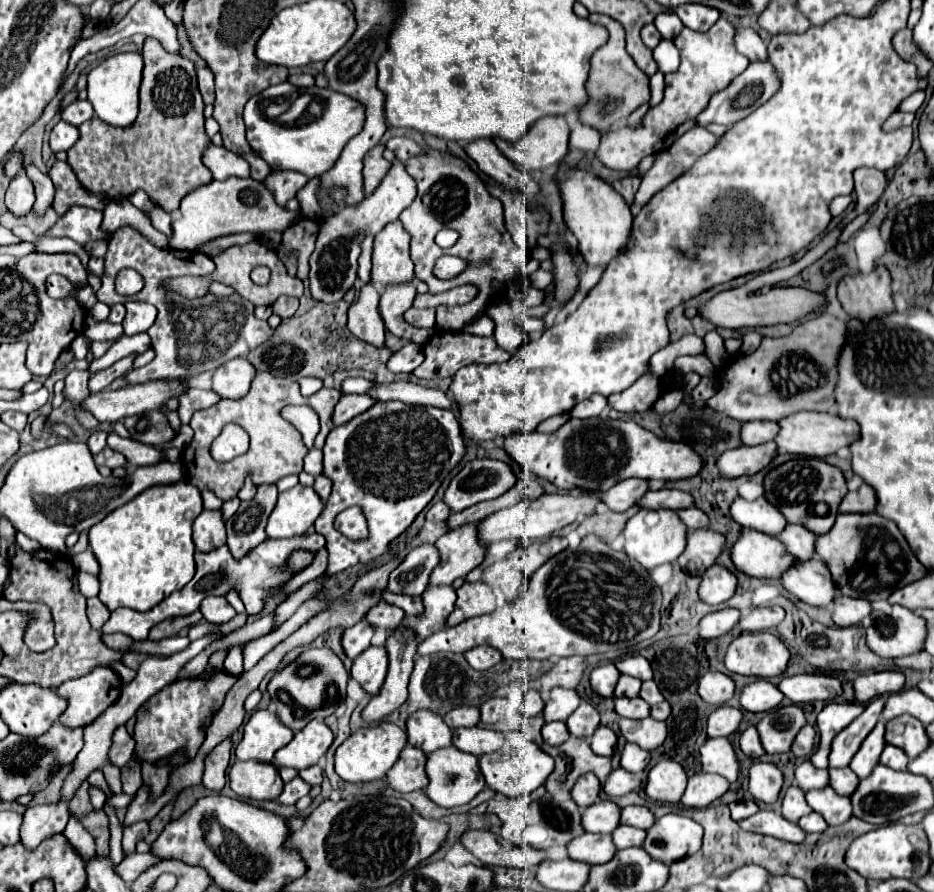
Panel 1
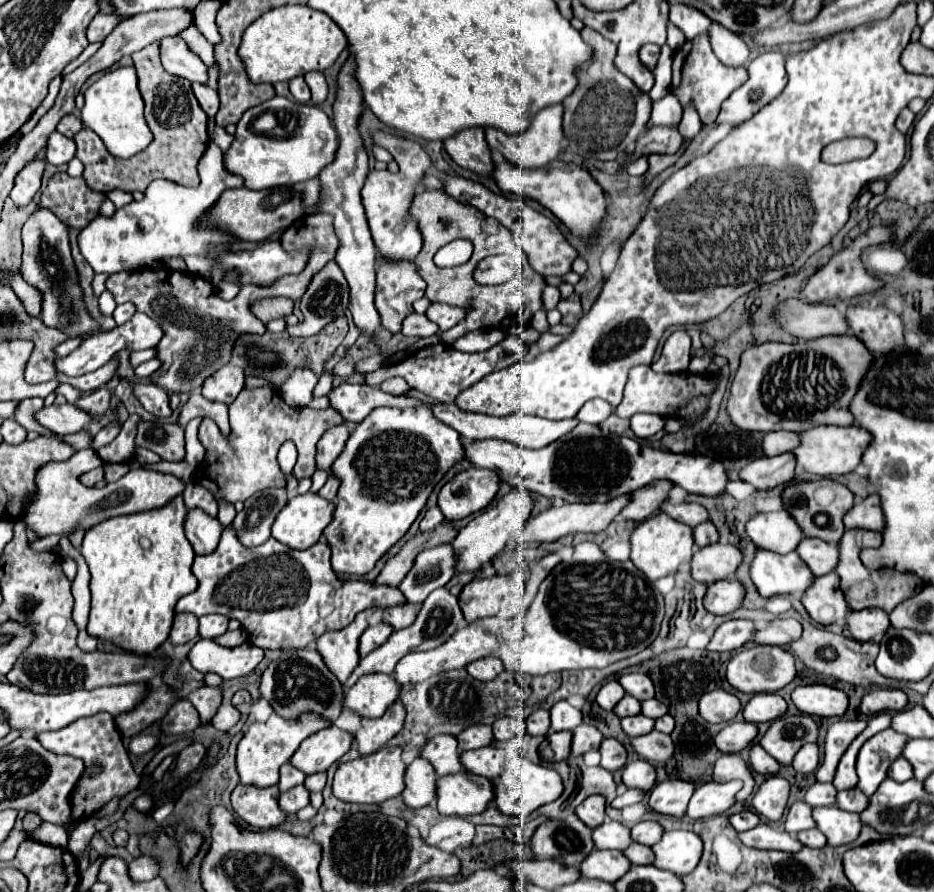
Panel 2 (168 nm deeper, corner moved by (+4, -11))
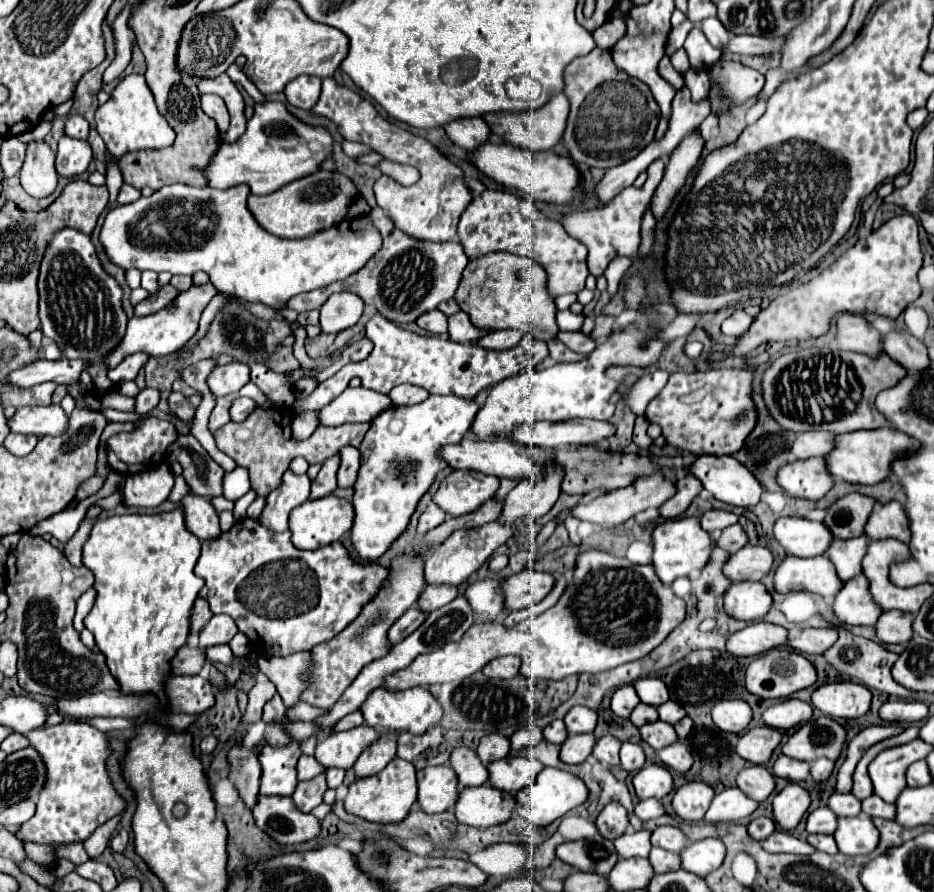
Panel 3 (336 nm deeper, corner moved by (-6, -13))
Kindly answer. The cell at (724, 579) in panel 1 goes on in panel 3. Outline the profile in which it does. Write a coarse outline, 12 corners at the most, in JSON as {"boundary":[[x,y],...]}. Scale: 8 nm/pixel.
{"boundary":[[732,583],[724,595],[734,619],[762,619],[772,595],[762,583]]}

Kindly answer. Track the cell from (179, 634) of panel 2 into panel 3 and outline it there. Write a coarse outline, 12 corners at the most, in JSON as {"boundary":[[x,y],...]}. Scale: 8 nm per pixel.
{"boundary":[[198,597],[192,609],[192,633],[212,617],[206,599]]}

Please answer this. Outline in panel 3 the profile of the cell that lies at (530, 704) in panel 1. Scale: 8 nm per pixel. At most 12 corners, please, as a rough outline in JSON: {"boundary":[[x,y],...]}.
{"boundary":[[564,721],[544,727],[544,739],[562,745],[568,737]]}

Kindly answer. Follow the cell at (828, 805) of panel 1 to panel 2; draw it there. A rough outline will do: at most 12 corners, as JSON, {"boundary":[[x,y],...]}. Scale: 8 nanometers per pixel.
{"boundary":[[836,805],[814,807],[816,827],[834,847],[862,829],[856,813]]}

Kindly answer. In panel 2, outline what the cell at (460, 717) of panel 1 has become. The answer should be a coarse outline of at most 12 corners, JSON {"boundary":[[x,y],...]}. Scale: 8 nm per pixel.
{"boundary":[[470,725],[460,731],[458,749],[488,745],[490,725]]}

